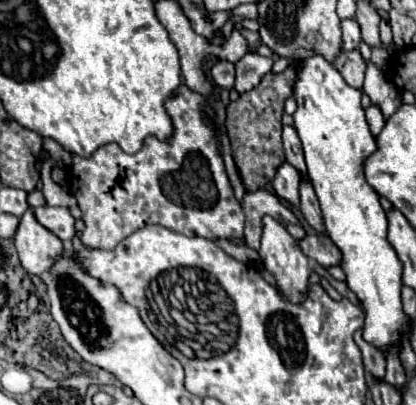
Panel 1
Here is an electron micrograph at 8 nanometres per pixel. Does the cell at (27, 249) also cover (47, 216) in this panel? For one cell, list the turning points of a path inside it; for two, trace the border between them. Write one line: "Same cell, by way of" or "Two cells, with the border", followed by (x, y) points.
Two cells, with the border (33, 207), (36, 220), (44, 228), (50, 230), (52, 234), (58, 236), (63, 243), (67, 244)

